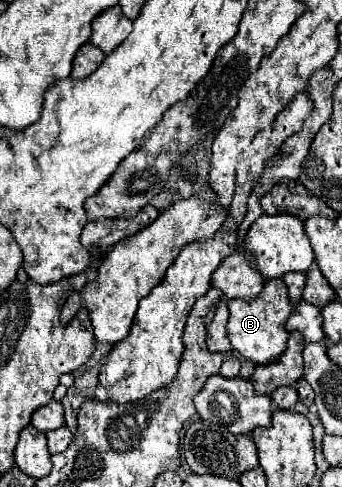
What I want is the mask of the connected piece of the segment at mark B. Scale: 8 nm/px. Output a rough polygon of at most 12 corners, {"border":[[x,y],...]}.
{"border":[[282,278],[250,302],[230,300],[236,352],[268,364],[286,350],[292,314]]}

